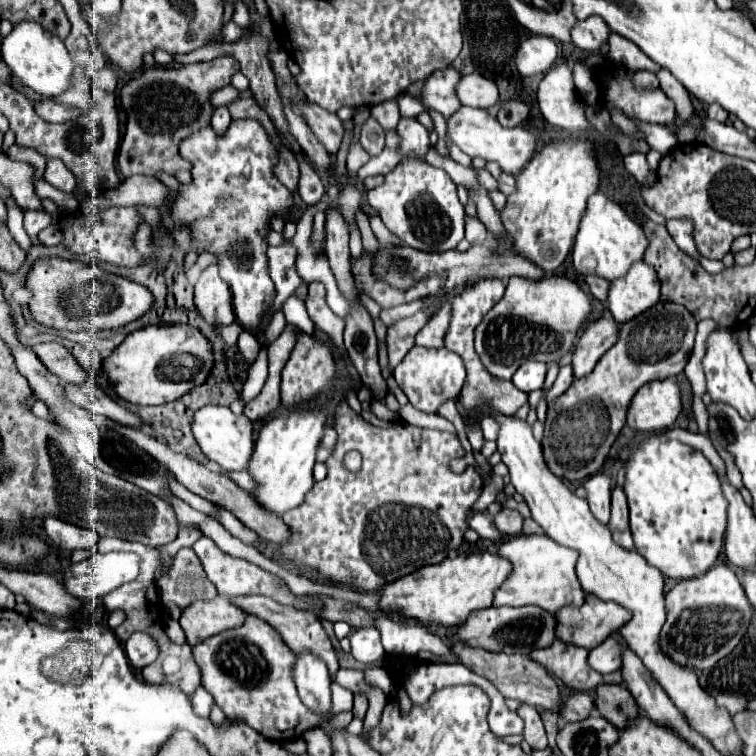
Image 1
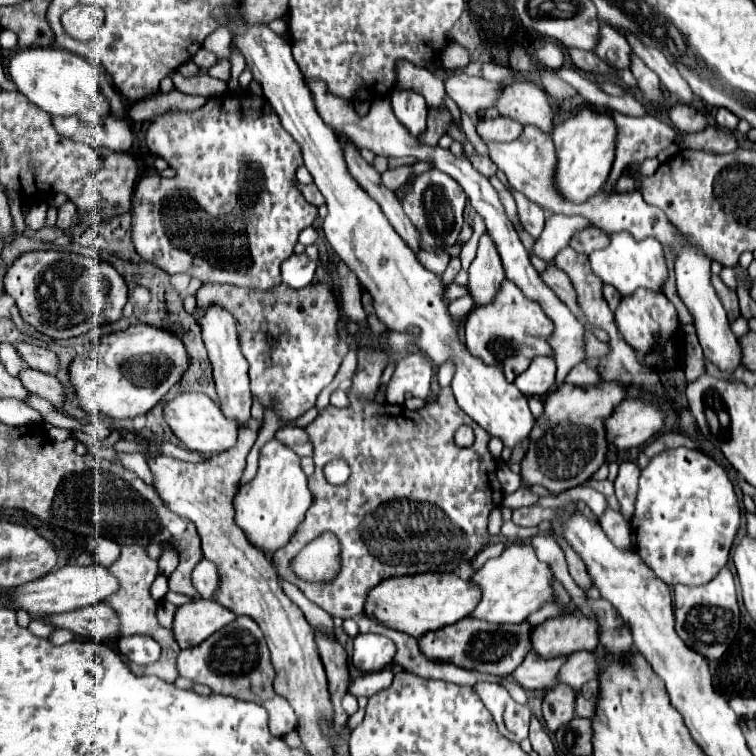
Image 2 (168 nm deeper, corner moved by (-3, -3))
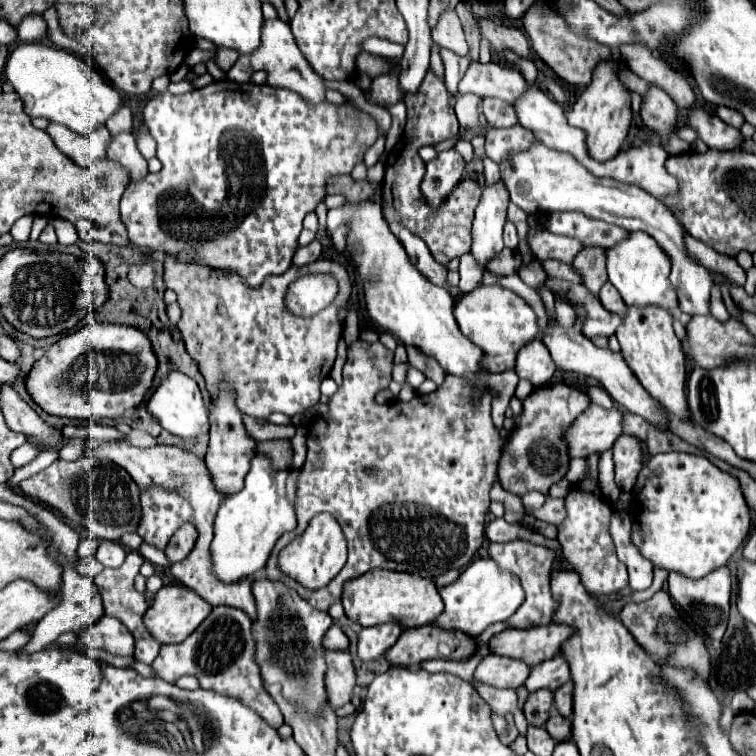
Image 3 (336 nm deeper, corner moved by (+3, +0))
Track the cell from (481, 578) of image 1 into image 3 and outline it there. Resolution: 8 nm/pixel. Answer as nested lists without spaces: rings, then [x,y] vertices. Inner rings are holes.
[[[371,570],[363,576],[357,576],[355,580],[347,580],[341,598],[345,616],[359,626],[375,626],[391,620],[399,622],[403,628],[415,628],[431,624],[443,612],[443,600],[433,580],[387,570]]]

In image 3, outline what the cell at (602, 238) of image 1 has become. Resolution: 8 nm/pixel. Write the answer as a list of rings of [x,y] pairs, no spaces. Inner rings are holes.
[[[633,232],[627,240],[607,250],[607,272],[609,282],[619,290],[627,306],[661,306],[665,310],[679,306],[675,286],[669,282],[671,262],[659,244],[655,244],[655,240],[651,240],[645,232]]]

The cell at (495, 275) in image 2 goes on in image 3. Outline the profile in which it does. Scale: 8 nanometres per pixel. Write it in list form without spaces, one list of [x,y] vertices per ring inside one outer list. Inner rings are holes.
[[[497,180],[491,186],[483,188],[479,206],[473,220],[473,256],[479,264],[487,262],[503,250],[503,226],[507,222],[509,192],[503,180]]]

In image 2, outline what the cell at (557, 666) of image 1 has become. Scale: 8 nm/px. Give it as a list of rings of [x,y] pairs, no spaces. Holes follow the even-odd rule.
[[[529,653],[525,661],[513,671],[513,679],[523,689],[551,689],[553,685],[559,685],[559,669],[565,665],[567,657],[555,657],[555,659],[543,659],[537,653]]]

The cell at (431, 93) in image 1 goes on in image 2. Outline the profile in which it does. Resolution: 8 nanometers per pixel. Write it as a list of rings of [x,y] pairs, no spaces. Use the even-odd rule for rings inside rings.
[[[453,75],[445,79],[447,95],[457,103],[461,111],[465,111],[473,119],[481,109],[489,109],[493,105],[499,87],[501,83],[491,83],[481,77],[469,75]]]

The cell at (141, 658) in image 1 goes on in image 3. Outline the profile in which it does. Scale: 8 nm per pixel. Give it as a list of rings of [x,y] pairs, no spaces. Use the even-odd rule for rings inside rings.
[[[143,638],[135,642],[135,658],[145,664],[151,664],[157,658],[159,650],[161,650],[161,644],[153,638]]]

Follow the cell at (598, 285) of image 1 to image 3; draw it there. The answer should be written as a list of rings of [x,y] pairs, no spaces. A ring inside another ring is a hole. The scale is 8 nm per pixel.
[[[611,282],[603,284],[603,288],[599,290],[599,300],[607,310],[611,310],[615,314],[625,314],[627,312],[627,306],[623,304],[619,292],[615,292],[615,286]]]

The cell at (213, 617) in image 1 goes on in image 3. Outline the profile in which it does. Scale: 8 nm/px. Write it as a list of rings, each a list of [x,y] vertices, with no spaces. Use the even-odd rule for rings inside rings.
[[[167,584],[155,594],[155,600],[145,612],[143,622],[151,638],[159,640],[161,644],[173,644],[173,642],[183,642],[207,618],[209,612],[211,612],[211,604],[207,604],[201,596],[197,596],[197,592],[191,592],[185,586]]]

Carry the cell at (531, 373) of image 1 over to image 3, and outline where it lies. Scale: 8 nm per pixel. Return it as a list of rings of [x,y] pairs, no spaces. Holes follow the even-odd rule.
[[[535,338],[531,344],[525,344],[517,356],[517,374],[519,378],[529,380],[533,386],[547,384],[555,374],[555,362],[547,348],[543,348],[543,340]]]

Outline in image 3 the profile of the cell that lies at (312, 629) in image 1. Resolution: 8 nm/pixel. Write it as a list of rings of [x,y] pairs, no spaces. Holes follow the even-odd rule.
[[[325,652],[327,660],[327,692],[329,692],[329,704],[333,708],[339,708],[351,700],[353,688],[355,688],[355,668],[349,652]]]

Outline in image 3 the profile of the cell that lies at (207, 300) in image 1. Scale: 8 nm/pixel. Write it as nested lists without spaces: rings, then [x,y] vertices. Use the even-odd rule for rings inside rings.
[[[229,394],[219,396],[215,408],[211,408],[209,412],[209,422],[211,422],[211,430],[209,430],[211,440],[209,440],[205,464],[207,464],[207,470],[211,472],[211,482],[215,484],[215,488],[219,488],[223,496],[229,496],[239,492],[239,488],[243,488],[243,480],[245,480],[245,474],[249,472],[249,464],[251,464],[251,458],[255,456],[257,444],[247,434],[241,420],[241,412]]]

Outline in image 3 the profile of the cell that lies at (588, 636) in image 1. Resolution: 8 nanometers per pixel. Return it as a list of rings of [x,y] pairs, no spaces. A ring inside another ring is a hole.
[[[549,624],[531,630],[503,630],[495,634],[489,644],[491,652],[505,658],[527,662],[529,668],[559,654],[559,646],[573,634],[573,628],[563,624]]]

